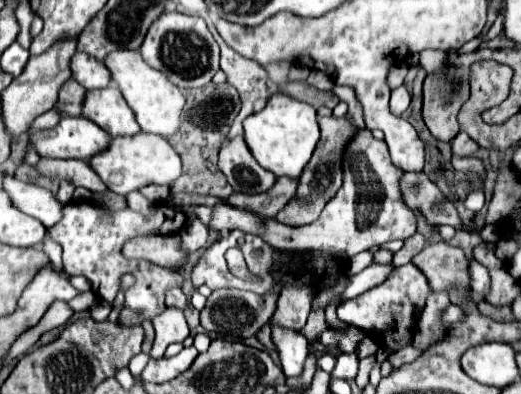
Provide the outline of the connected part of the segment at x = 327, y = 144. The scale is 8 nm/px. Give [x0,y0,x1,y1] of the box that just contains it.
[277,118,357,226]

